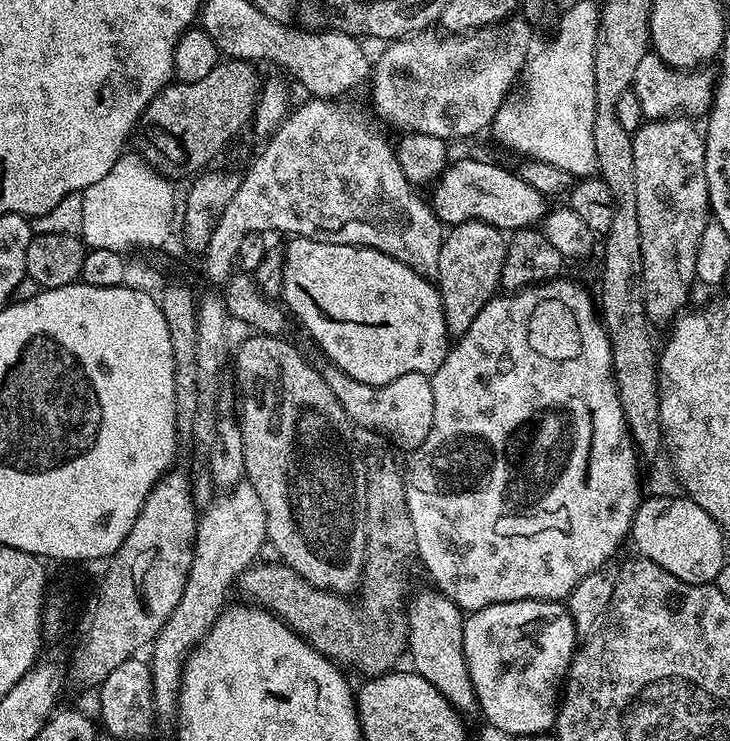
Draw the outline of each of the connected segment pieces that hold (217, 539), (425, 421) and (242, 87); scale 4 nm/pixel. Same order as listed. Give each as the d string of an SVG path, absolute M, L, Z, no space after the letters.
M241 482L231 491L217 495L199 515L195 556L181 601L174 607L169 620L150 645L154 706L161 721L168 720L171 716L173 719L177 715L180 707L180 683L188 655L224 611L228 587L231 584L233 587L240 575L257 563L259 556L256 555L266 548L267 538L266 506L262 506L258 490L247 482Z
M331 362L321 363L319 369L324 383L338 398L353 425L387 436L392 443L406 452L415 451L425 441L434 416L433 386L428 376L404 374L386 386L374 387L350 378Z
M225 59L216 64L206 78L198 78L193 84L169 83L148 104L148 111L140 116L139 125L134 133L135 151L157 169L165 178L174 176L195 177L209 167L208 164L240 131L249 127L256 115L256 101L260 98L261 77L256 77L255 63L247 60Z

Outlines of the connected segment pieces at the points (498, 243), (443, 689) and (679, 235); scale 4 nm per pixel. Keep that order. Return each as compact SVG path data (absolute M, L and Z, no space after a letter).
M481 220L453 224L443 233L438 254L438 274L434 283L440 289L446 326L451 337L458 338L465 333L474 318L478 318L482 306L486 306L486 302L497 295L507 249L505 233Z
M438 590L424 592L407 601L406 611L408 613L408 652L411 667L430 686L442 694L456 707L457 712L469 714L476 712L478 701L476 699L476 687L468 673L468 663L464 653L464 617L465 613L453 602L447 600Z
M688 118L648 120L636 129L634 146L634 182L638 190L638 226L642 226L642 266L644 267L644 301L646 315L653 325L667 325L685 311L684 303L692 292L696 279L698 242L704 227L710 222L704 138Z

